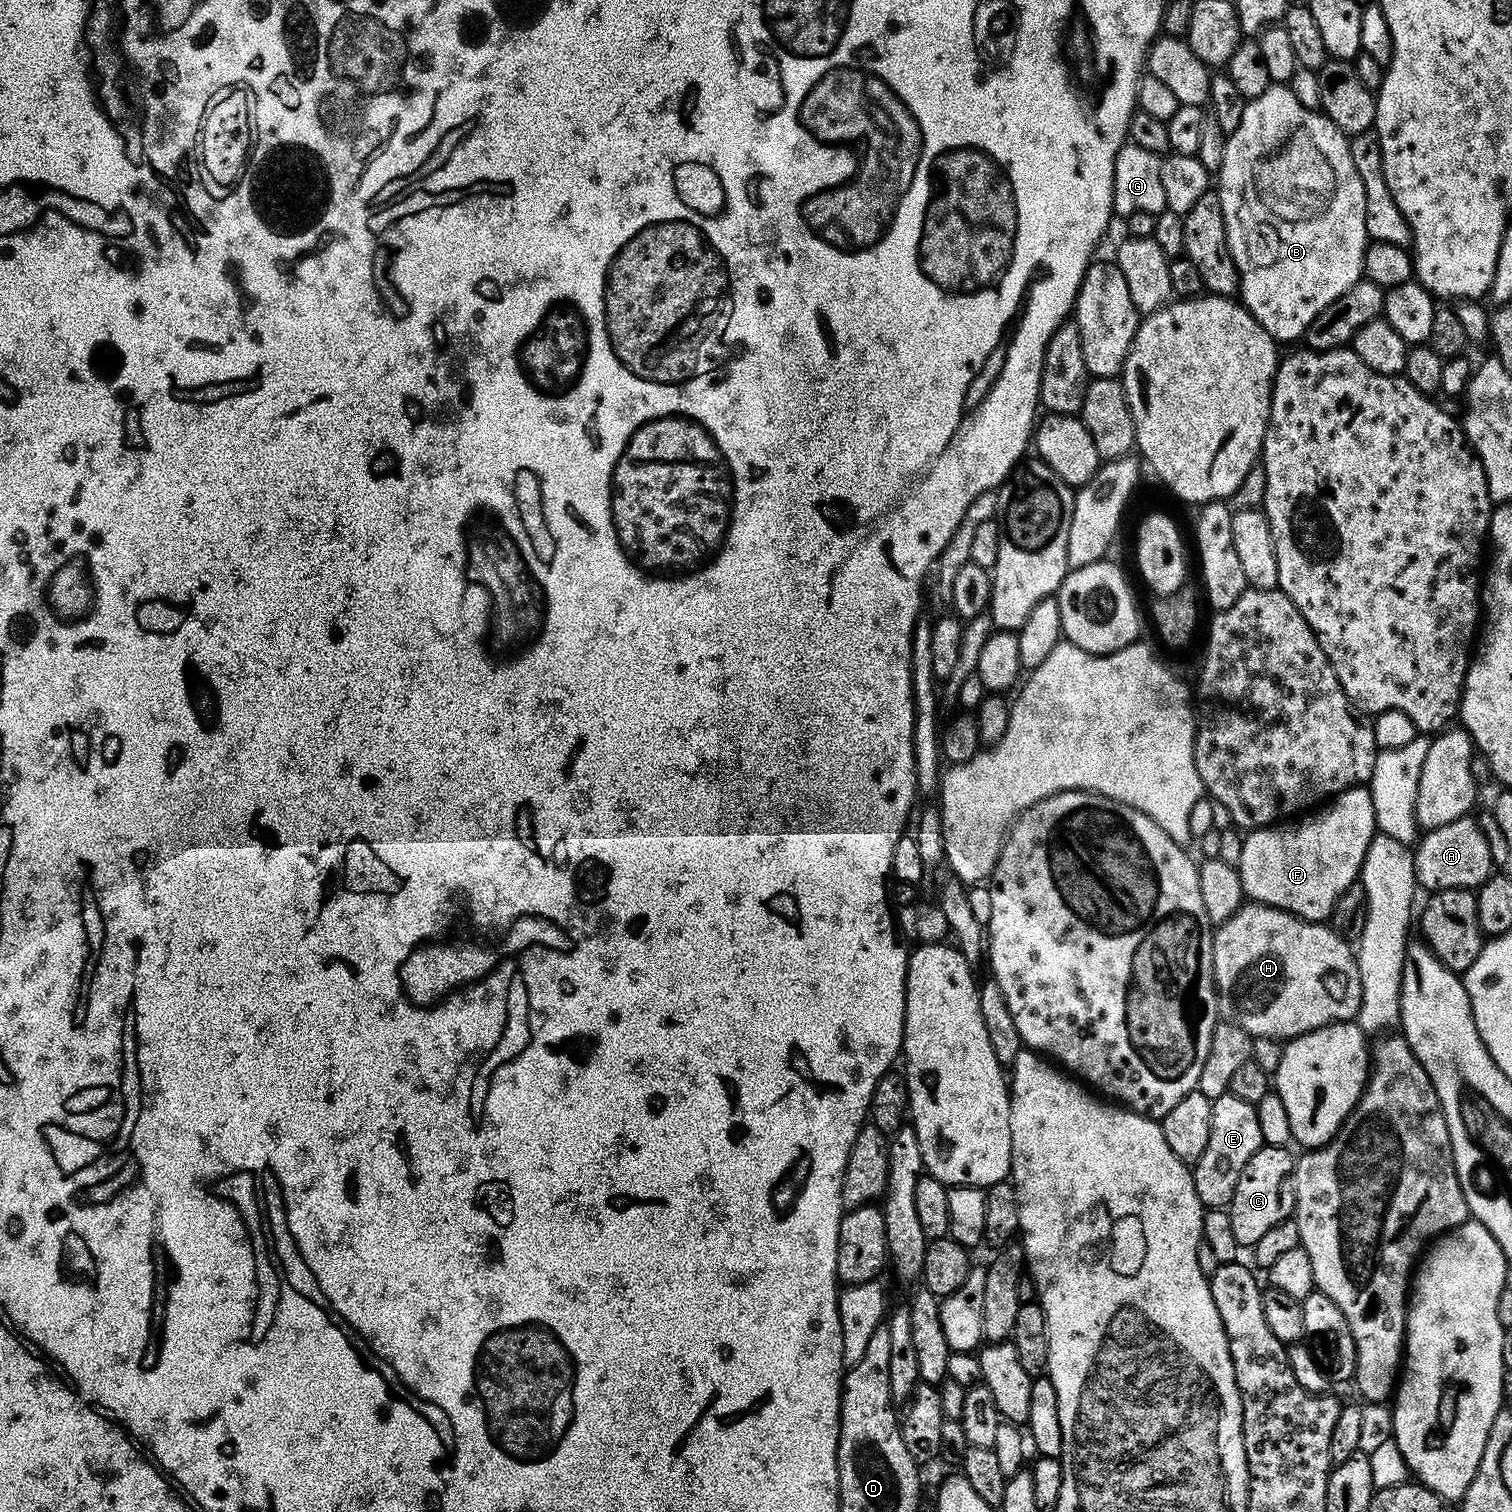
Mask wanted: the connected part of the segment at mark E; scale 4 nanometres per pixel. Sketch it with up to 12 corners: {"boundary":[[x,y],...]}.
{"boundary":[[1212,1101],[1210,1139],[1190,1168],[1205,1209],[1227,1209],[1264,1145],[1256,1105]]}

